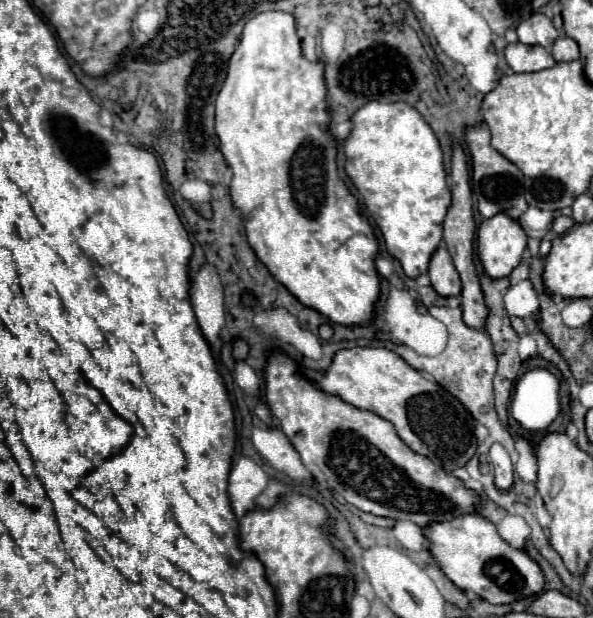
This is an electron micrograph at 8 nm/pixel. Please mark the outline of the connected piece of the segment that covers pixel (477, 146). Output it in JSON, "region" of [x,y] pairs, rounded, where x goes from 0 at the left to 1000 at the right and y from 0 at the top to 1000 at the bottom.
{"region":[[[818,197],[801,201],[801,204],[788,204],[784,207],[784,230],[794,246],[794,272],[798,272],[794,304],[804,320],[804,333],[808,333],[811,350],[828,353],[841,343],[852,343],[855,350],[872,356],[892,333],[885,324],[879,275],[872,275],[872,269],[865,269],[865,262],[858,262],[848,249],[838,249],[838,243],[831,243],[825,204],[818,204]]]}

